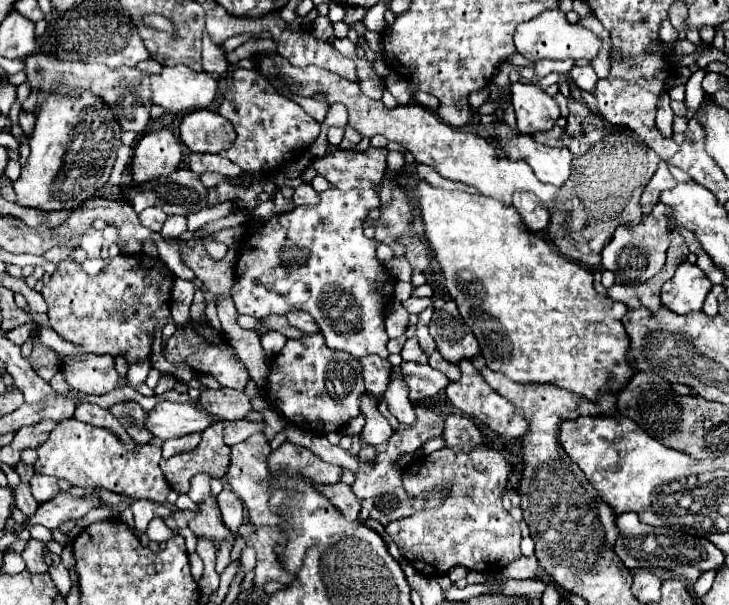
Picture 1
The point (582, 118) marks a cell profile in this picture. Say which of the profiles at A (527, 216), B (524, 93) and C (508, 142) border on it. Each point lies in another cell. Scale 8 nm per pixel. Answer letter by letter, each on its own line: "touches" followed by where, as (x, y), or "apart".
A: touches (549, 219)
B: touches (547, 130)
C: touches (557, 147)

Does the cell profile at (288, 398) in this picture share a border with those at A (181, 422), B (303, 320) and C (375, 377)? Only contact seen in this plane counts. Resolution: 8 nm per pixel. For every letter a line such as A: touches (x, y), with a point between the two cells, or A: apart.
A: apart
B: touches (310, 333)
C: touches (361, 375)

